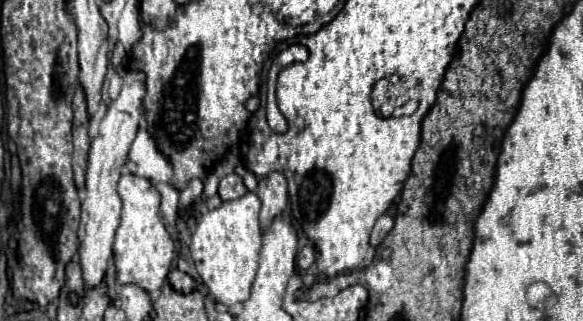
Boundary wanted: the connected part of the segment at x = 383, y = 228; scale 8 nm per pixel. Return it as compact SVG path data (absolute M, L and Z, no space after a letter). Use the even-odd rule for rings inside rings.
M382 214L382 216L378 218L378 222L374 224L370 244L372 244L372 246L380 246L382 240L384 240L384 236L392 230L392 226L394 226L394 218L392 218L390 214Z

